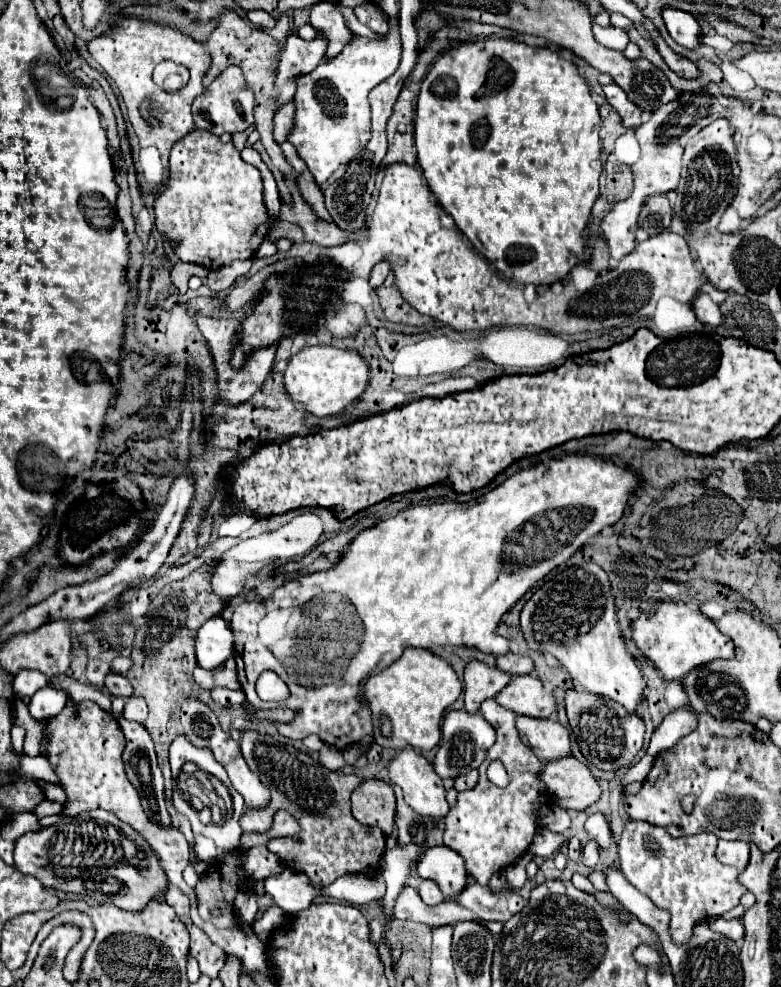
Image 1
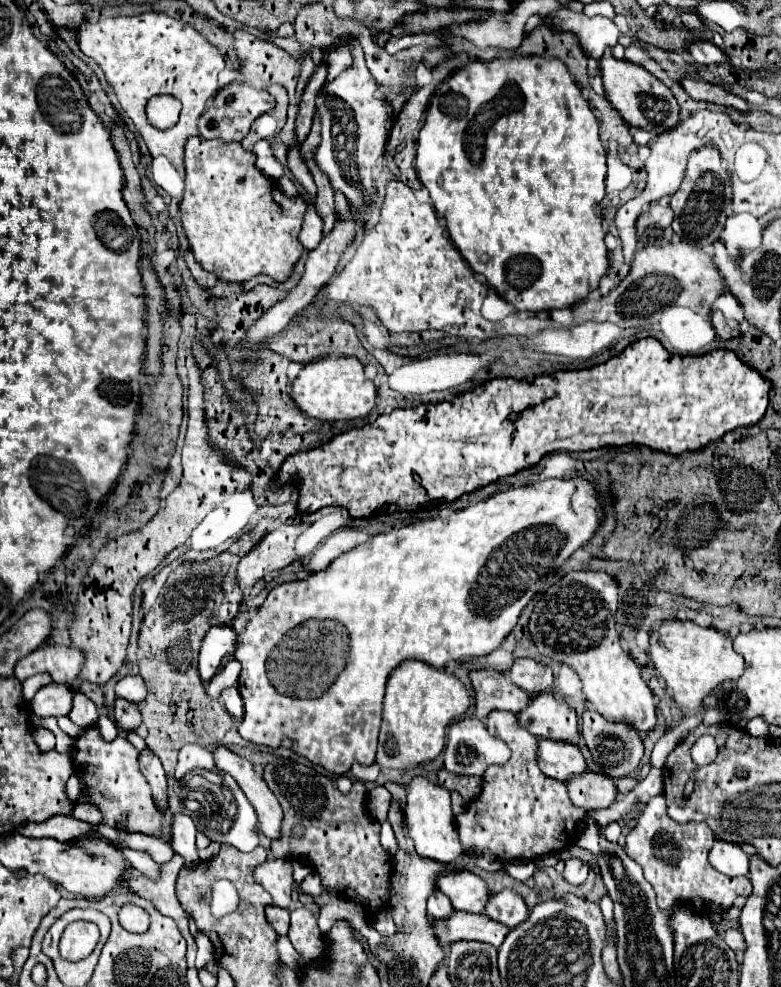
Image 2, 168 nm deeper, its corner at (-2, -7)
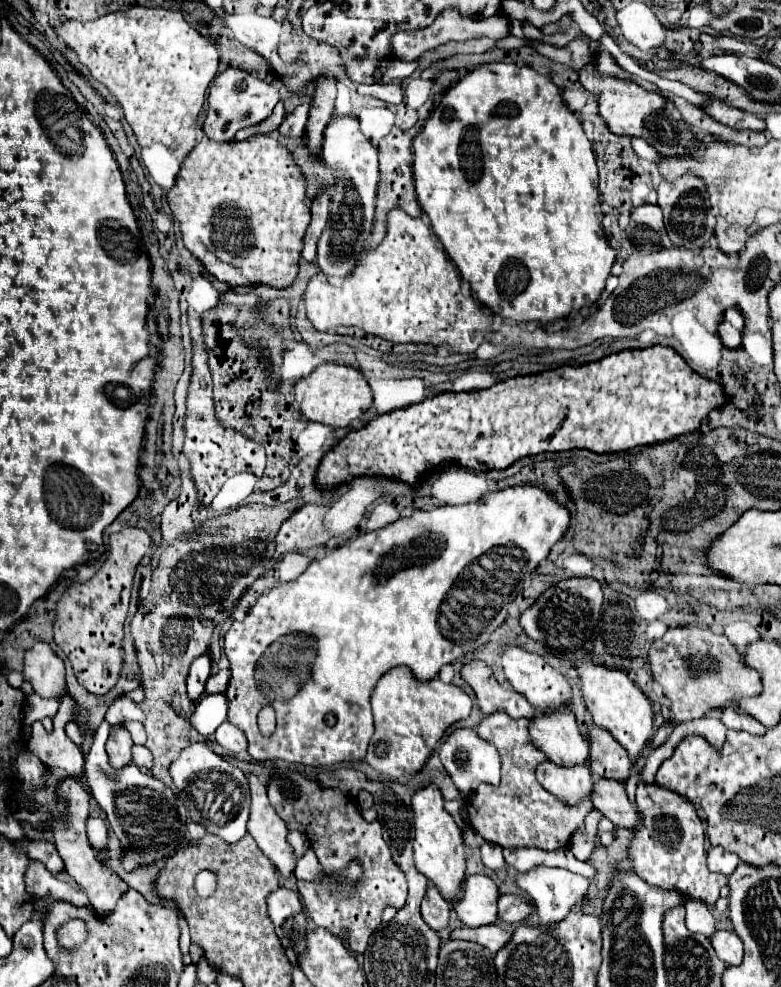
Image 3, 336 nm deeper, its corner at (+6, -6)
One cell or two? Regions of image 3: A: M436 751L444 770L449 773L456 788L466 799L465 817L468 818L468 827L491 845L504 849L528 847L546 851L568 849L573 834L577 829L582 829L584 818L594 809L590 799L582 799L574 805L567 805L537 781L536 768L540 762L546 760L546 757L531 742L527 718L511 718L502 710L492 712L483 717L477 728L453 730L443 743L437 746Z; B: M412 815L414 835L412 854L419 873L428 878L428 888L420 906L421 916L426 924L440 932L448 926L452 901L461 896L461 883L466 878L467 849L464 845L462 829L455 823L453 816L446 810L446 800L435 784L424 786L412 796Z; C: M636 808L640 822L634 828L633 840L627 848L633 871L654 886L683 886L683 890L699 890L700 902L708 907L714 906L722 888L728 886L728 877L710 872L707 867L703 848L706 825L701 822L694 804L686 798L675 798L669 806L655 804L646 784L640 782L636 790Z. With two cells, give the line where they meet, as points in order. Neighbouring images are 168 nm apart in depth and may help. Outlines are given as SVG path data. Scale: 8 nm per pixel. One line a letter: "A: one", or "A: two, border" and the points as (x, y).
A: two, border (475, 728), (481, 737), (496, 748), (501, 769), (496, 784), (482, 783), (465, 798)
B: two, border (429, 882), (438, 892), (450, 902)
C: one

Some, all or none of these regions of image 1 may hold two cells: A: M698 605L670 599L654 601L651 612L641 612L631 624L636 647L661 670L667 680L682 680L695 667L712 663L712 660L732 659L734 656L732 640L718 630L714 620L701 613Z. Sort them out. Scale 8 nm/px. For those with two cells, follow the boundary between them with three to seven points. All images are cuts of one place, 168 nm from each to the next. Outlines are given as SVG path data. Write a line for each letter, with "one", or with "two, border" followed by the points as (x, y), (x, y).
A: one

